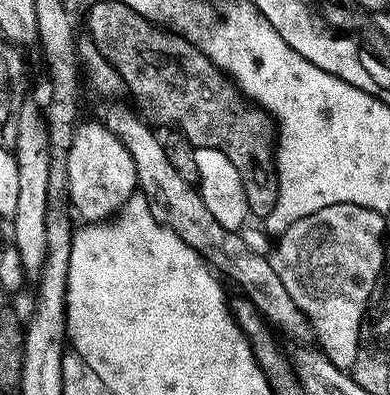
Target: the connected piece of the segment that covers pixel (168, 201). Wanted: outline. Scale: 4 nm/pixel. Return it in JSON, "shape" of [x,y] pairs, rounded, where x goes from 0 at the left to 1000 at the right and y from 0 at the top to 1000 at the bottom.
{"shape":[[[315,266],[290,268],[274,286],[269,324],[315,357],[318,372],[331,382],[346,415],[354,486],[374,504],[392,554],[410,565],[423,562],[428,577],[446,585],[474,615],[485,615],[485,625],[495,625],[495,635],[505,635],[528,668],[559,684],[574,704],[582,699],[587,709],[605,711],[623,729],[615,734],[644,754],[644,765],[708,835],[728,833],[746,853],[795,846],[797,820],[762,777],[762,767],[741,757],[741,737],[731,737],[731,716],[710,706],[710,686],[700,686],[692,658],[677,643],[672,651],[649,623],[633,620],[631,605],[613,600],[623,595],[605,582],[579,580],[567,575],[567,565],[556,565],[546,534],[526,524],[508,476],[492,461],[487,468],[449,430],[426,372],[408,359],[408,347],[397,339],[405,334],[369,306],[354,284],[328,276]]]}

